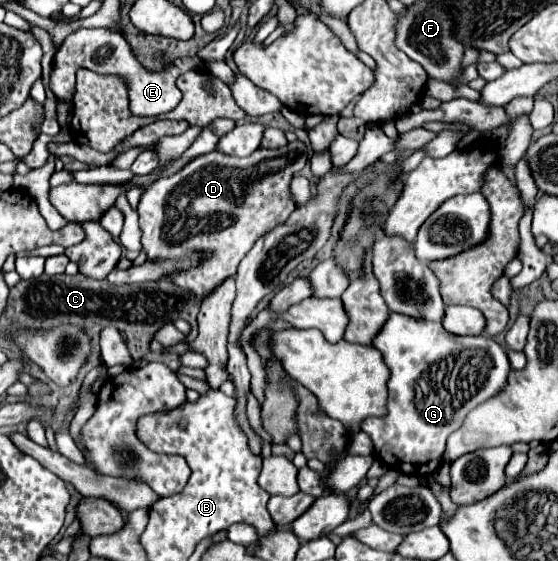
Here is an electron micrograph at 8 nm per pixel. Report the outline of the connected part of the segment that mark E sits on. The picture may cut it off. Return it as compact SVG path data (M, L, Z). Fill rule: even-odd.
M77 29L73 31L59 47L59 51L53 57L51 63L51 91L55 93L55 97L59 101L67 101L71 103L73 93L75 93L75 71L85 67L91 69L95 73L113 73L113 75L121 75L125 77L128 84L129 108L136 116L158 116L161 113L167 113L171 109L177 107L181 93L175 87L175 79L189 71L189 69L199 69L199 65L203 67L203 63L199 61L199 57L192 56L189 58L176 58L165 67L163 71L149 71L145 69L137 57L133 55L131 47L127 45L127 41L123 39L121 33L111 31L111 29Z

